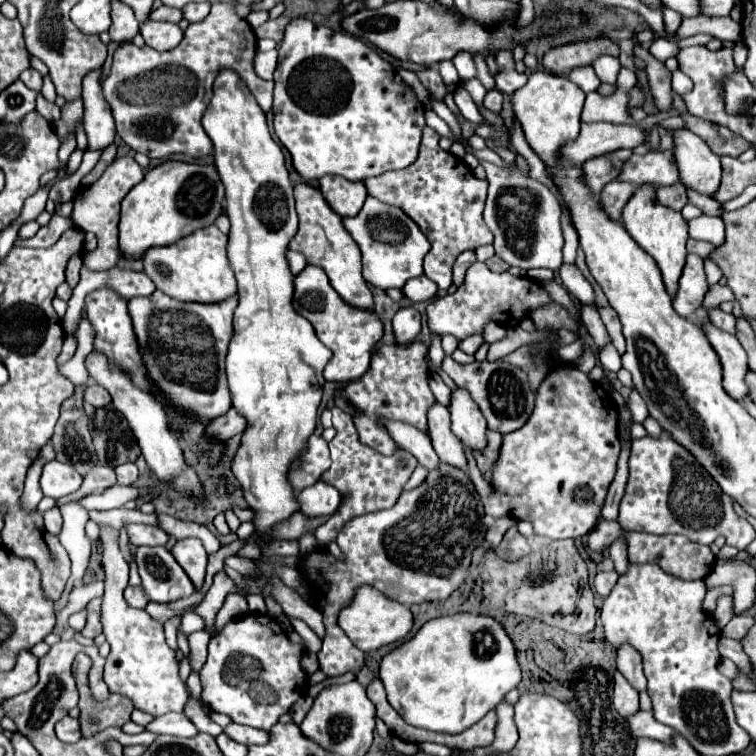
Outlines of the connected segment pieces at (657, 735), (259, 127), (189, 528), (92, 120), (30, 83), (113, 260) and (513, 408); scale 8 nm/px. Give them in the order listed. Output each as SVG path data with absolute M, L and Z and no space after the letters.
M637 711L633 715L627 717L629 729L635 737L649 737L649 739L657 739L657 741L671 741L673 729L669 729L667 725L659 723L651 711Z
M223 69L215 77L215 83L213 83L213 99L209 101L207 109L205 109L205 115L203 115L203 129L205 133L211 137L213 141L213 155L215 155L215 167L221 175L221 181L225 185L225 193L227 193L227 215L229 215L229 221L231 221L231 231L229 231L229 245L227 245L227 257L231 261L231 267L233 267L233 273L235 273L235 279L237 279L237 287L239 287L239 305L235 309L235 319L233 319L233 337L229 341L229 353L227 353L227 361L225 361L225 373L227 373L227 383L229 383L229 393L231 393L231 401L233 401L233 407L237 409L237 413L241 413L247 421L247 427L243 431L243 437L241 437L241 445L233 457L233 463L231 463L231 471L243 491L243 497L247 501L247 507L255 513L253 517L253 525L255 525L255 533L257 533L257 545L263 547L269 543L271 539L271 531L277 523L289 519L293 513L299 511L299 503L297 503L297 491L293 489L293 485L289 483L289 471L293 467L295 461L301 459L301 453L305 449L305 441L309 439L309 435L315 431L315 421L317 421L317 407L321 403L321 393L323 393L323 367L325 363L329 361L331 353L329 349L325 349L325 345L321 345L321 341L317 339L315 335L315 329L313 325L303 319L299 313L295 313L293 305L291 305L291 299L293 299L293 275L289 271L289 265L287 265L287 259L285 259L285 251L287 251L287 245L289 241L293 239L293 235L297 233L297 213L295 213L295 199L293 199L293 185L289 181L289 173L285 169L285 159L283 159L283 151L281 147L273 141L271 133L269 133L269 127L267 127L267 121L265 121L265 113L263 109L257 105L255 97L249 93L247 85L243 83L243 79L231 69Z
M159 515L159 521L161 521L161 529L167 531L169 535L173 535L175 539L197 537L197 539L203 541L207 553L217 553L217 549L219 549L217 537L205 525L191 523L191 521L181 521L181 519L175 519L175 517L169 517L169 515Z
M97 69L97 73L85 75L83 103L85 103L83 127L89 139L89 149L103 151L107 145L115 141L117 131L109 103L101 93L101 69Z
M27 69L25 73L21 73L21 77L19 77L29 89L35 89L35 91L41 91L41 85L43 85L43 79L41 79L41 75L39 75L39 71L35 71L35 69Z
M119 157L115 159L109 169L101 175L99 181L93 183L93 187L81 187L79 193L75 195L75 209L73 209L73 223L83 229L91 231L97 235L97 249L85 257L85 265L93 271L101 269L111 269L117 265L121 259L121 249L119 249L119 239L117 239L117 225L119 225L119 205L123 197L129 193L131 187L135 187L143 179L143 169L137 165L133 157Z
M443 337L443 351L445 351L445 357L441 361L441 369L455 381L455 385L465 387L471 393L473 401L479 405L483 417L487 419L489 429L495 429L505 435L527 423L529 415L533 413L537 393L531 391L527 373L523 369L505 361L493 361L493 363L483 361L479 363L479 369L471 369L471 365L459 365L451 359L451 353L455 351L453 337Z

